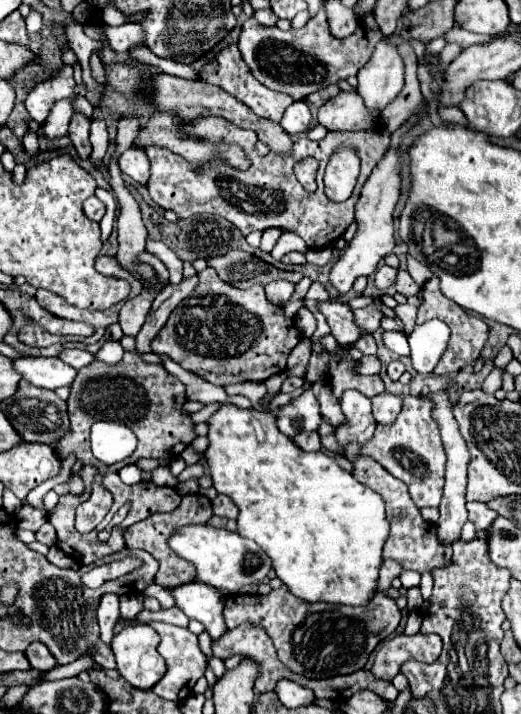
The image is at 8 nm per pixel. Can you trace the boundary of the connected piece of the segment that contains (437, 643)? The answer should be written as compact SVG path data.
M413 634L413 636L395 636L385 640L379 648L371 672L381 680L391 680L399 674L401 664L409 658L421 662L435 662L441 654L441 638L437 634Z

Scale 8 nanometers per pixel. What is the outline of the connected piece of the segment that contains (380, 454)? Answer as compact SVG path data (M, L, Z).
M407 396L403 400L403 410L391 426L377 424L375 434L365 444L347 444L347 458L369 456L377 460L389 474L407 484L409 494L417 508L439 506L443 496L443 472L445 472L445 452L439 436L439 428L431 418L433 404L431 400L421 400L415 396Z

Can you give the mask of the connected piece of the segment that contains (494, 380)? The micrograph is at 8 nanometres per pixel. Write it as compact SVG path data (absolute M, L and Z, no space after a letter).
M495 368L495 370L493 370L489 376L487 376L487 380L483 382L481 390L483 390L483 392L487 392L487 394L493 394L493 392L497 392L497 390L501 388L501 374L503 374L503 370Z

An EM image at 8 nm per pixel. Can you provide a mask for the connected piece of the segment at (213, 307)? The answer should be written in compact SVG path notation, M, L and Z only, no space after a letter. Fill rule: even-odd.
M211 268L203 270L203 298L189 296L185 298L169 316L167 324L161 328L157 338L151 342L151 350L155 354L165 354L185 370L195 376L223 386L223 384L239 384L239 382L265 382L267 378L279 374L287 366L287 358L291 350L299 344L301 332L295 326L293 318L287 318L281 306L271 304L265 298L263 286L251 286L249 290L239 290L223 280L219 280L217 272Z

